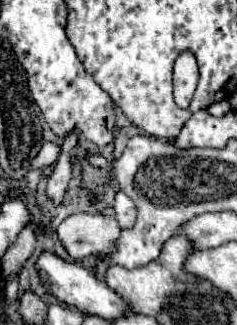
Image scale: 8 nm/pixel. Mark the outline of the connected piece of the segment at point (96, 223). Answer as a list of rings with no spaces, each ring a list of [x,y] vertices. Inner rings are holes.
[[[72,214],[56,228],[58,240],[72,260],[84,260],[94,254],[114,252],[120,226],[104,214]]]

